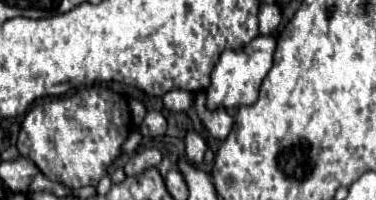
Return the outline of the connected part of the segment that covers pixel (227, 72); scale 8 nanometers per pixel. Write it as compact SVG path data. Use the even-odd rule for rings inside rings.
M269 35L255 37L249 45L245 45L239 51L229 51L229 49L223 51L219 63L211 73L211 85L205 91L207 109L209 111L237 109L237 107L255 103L259 95L259 85L273 65L273 51L275 51L275 37L269 37Z

